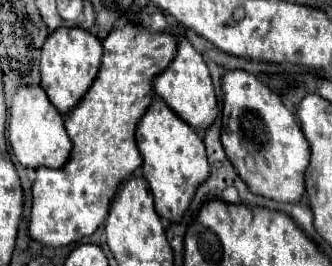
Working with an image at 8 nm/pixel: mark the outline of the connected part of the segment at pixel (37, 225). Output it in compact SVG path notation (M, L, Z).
M132 24L112 30L104 40L104 56L102 66L98 70L96 80L88 88L86 96L64 116L68 136L72 140L72 152L66 164L58 170L54 168L36 168L36 180L32 184L32 214L28 222L28 234L32 240L44 246L66 246L70 242L78 242L80 238L92 236L94 230L104 222L108 214L110 198L116 192L116 186L132 176L132 172L142 164L142 156L136 148L134 128L138 118L146 112L148 104L154 98L152 76L162 72L164 66L170 64L176 52L176 40L170 34L150 34L136 30Z

